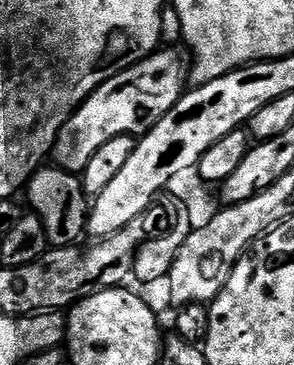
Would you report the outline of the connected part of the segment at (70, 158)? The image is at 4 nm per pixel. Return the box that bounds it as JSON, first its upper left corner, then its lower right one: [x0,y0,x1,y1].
[50,52,186,174]

